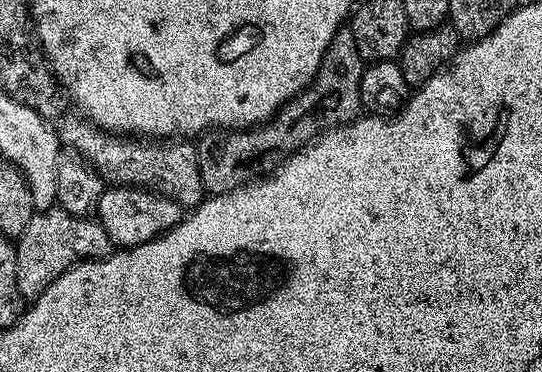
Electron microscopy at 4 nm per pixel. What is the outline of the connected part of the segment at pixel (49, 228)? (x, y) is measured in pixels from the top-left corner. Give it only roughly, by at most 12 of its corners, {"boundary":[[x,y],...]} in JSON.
{"boundary":[[34,212],[16,238],[17,286],[35,299],[113,241],[92,216]]}

